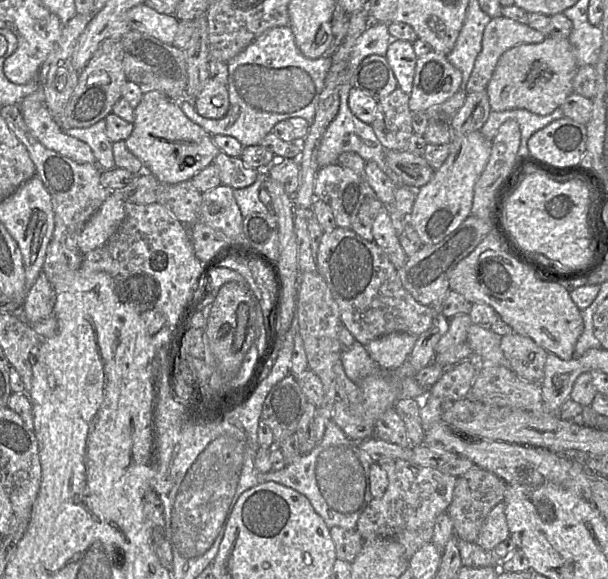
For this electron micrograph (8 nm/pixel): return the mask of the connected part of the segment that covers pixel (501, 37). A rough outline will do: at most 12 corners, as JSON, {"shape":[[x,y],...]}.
{"shape":[[503,16],[484,29],[465,92],[486,90],[505,51],[546,37]]}

